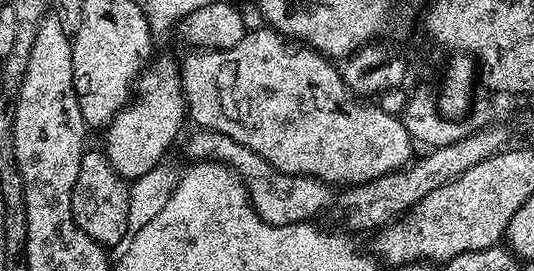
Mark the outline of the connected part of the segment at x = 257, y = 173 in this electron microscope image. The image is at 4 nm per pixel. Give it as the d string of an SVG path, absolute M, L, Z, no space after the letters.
M198 129L193 133L197 134L189 138L190 159L221 162L240 174L245 184L245 191L253 200L255 212L267 224L278 226L279 224L307 222L316 219L316 214L325 205L325 209L330 205L330 183L320 182L318 178L312 178L306 174L284 174L282 170L276 170L262 154L251 152L251 148L239 144L239 140L231 136L223 136L223 132Z

